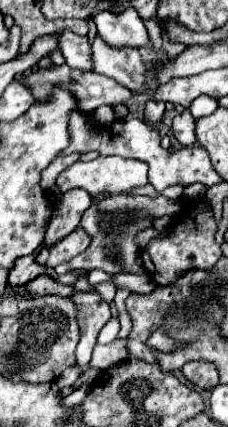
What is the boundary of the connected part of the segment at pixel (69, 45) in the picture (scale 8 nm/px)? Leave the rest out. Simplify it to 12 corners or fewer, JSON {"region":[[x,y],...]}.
{"region":[[65,29],[61,53],[69,67],[91,71],[87,37]]}

